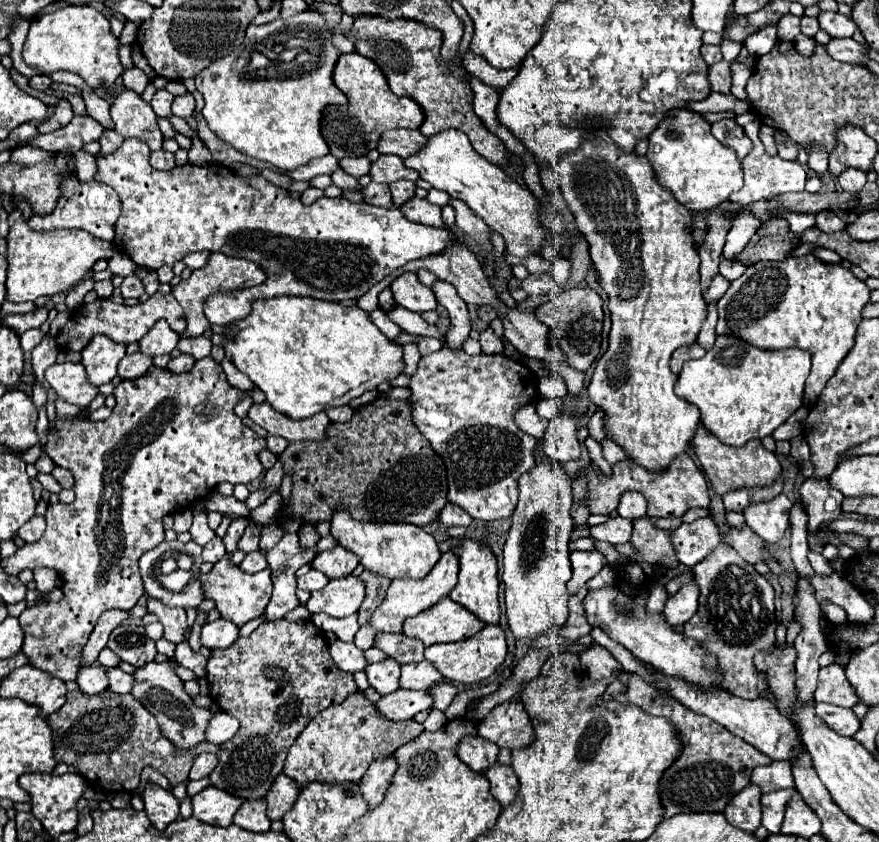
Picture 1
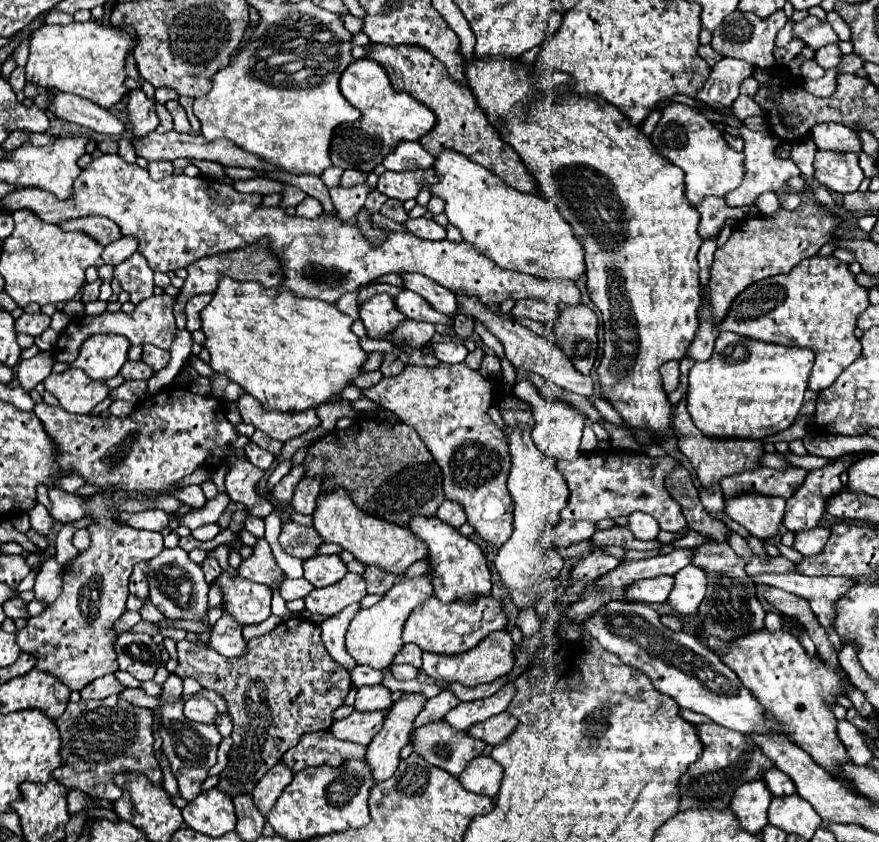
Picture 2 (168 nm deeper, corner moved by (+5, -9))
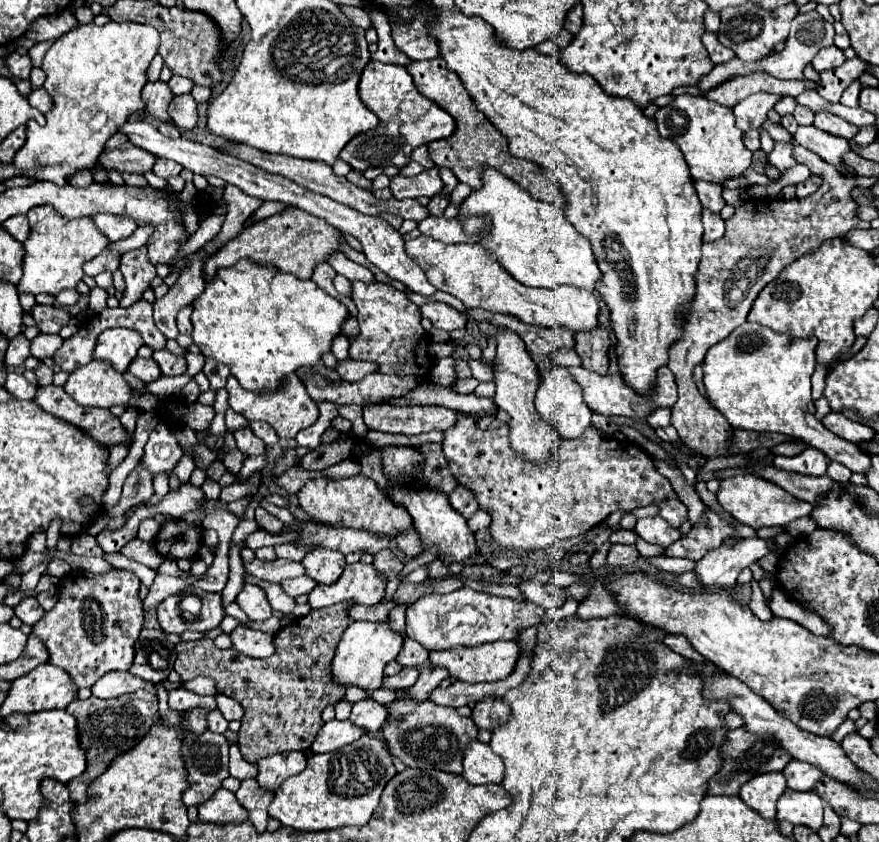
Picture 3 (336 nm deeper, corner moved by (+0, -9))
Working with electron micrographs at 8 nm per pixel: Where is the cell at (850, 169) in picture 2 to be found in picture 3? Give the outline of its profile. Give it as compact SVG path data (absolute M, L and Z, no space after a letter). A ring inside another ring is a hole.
M809 125L809 127L799 127L797 133L793 135L795 141L803 147L807 147L809 151L817 153L821 159L825 159L827 163L835 165L841 173L843 173L843 153L849 151L849 143L847 139L841 139L841 137L835 137L831 133L823 133L821 129L815 129L815 125Z

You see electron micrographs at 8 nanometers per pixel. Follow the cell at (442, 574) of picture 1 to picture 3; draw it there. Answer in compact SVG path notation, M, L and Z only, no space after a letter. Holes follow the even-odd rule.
M355 621L351 623L341 641L337 645L335 657L331 661L331 677L335 683L343 687L361 687L363 691L375 691L383 685L383 669L387 661L393 661L401 649L403 637L393 633L385 623L369 623L369 621Z

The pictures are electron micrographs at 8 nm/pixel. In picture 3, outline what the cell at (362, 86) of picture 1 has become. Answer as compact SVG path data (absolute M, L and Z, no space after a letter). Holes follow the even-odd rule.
M371 61L361 75L359 95L361 95L361 101L371 111L377 113L381 123L379 127L351 139L339 153L339 157L345 163L349 163L355 171L365 171L369 167L387 167L391 165L397 153L403 153L409 157L413 149L417 149L419 145L445 139L455 131L455 119L437 103L423 97L415 89L409 71L401 65L385 65L385 63Z

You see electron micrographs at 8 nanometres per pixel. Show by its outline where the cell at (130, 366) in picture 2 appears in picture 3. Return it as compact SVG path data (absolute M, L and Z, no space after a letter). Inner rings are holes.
M135 357L127 371L133 373L135 377L143 379L145 383L151 383L151 381L155 381L155 379L161 377L161 369L159 369L159 365L157 365L153 359L143 359L143 357Z

